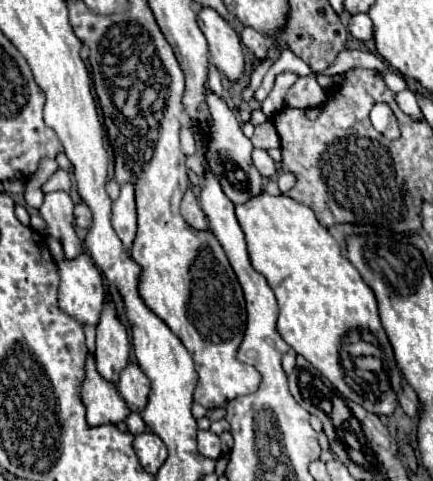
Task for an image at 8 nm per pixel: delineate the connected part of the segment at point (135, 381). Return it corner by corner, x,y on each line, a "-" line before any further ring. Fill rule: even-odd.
129,363
119,375
117,389
123,395
123,399
127,401
129,409
133,413
139,413
145,407
145,403
147,403
147,395
149,395
151,383
149,383
147,375
139,369
137,363

